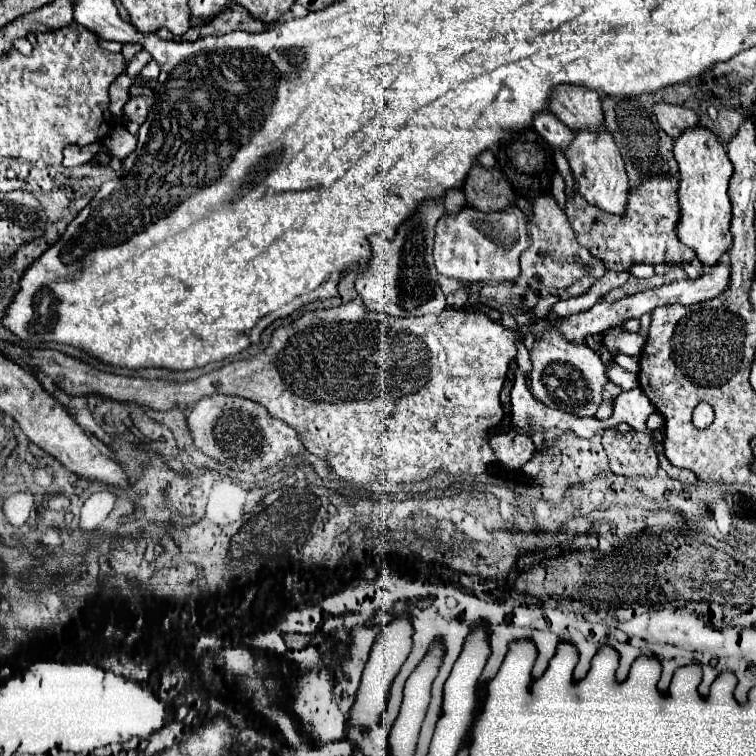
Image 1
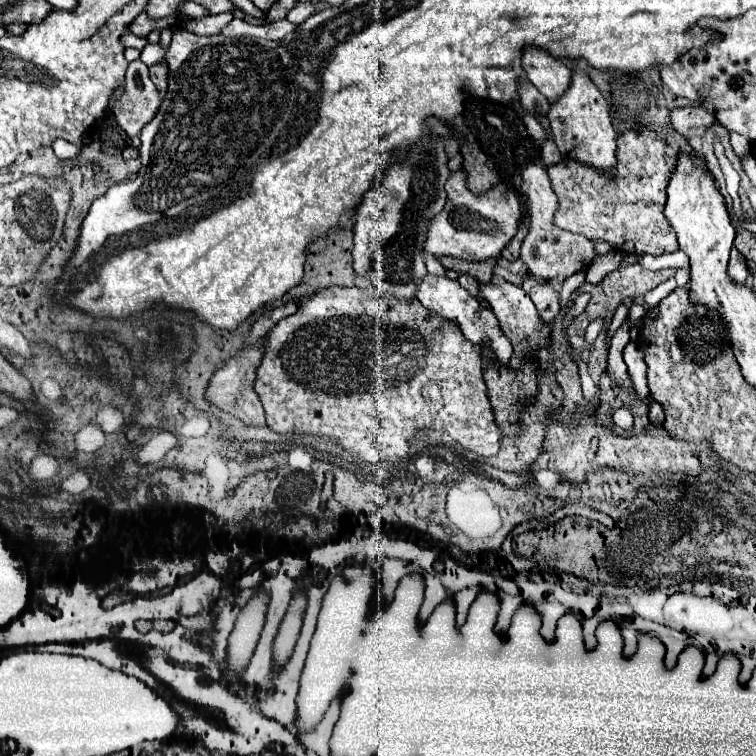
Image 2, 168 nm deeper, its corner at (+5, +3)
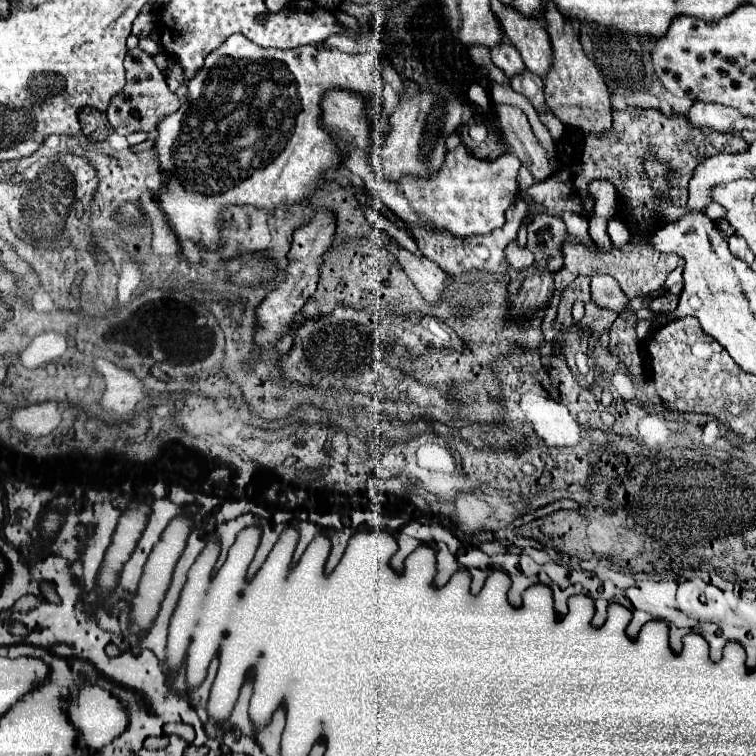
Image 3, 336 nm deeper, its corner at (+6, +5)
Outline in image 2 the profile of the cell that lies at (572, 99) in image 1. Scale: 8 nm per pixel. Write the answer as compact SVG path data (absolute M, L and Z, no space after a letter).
M524 47L524 73L548 101L558 99L570 87L572 77L564 61L552 59L538 47Z

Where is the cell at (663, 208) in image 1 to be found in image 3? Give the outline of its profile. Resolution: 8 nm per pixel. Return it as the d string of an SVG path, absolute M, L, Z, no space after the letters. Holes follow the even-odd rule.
M628 106L622 111L613 111L613 127L607 135L589 135L585 139L585 151L581 161L573 165L559 167L545 181L533 183L523 191L529 199L529 209L539 205L547 215L559 217L563 211L579 213L589 217L593 211L595 199L589 193L589 183L595 179L605 179L615 185L619 197L619 211L623 211L625 225L631 235L643 237L653 233L659 227L659 209L665 203L685 207L689 199L687 185L699 163L717 155L717 153L741 153L747 149L747 143L741 139L741 133L695 133L687 119L681 115L665 117L661 111ZM653 155L655 159L669 165L669 189L659 193L653 189L647 171L643 169L645 157Z

